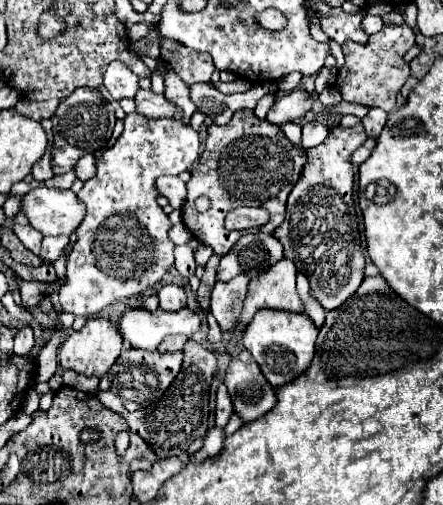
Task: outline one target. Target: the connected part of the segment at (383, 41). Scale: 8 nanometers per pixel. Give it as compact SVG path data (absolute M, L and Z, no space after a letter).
M383 26L381 32L369 36L365 44L347 40L343 44L345 66L337 74L337 88L343 94L345 102L363 104L367 108L383 108L385 112L395 108L397 92L403 88L405 80L409 78L409 64L405 64L403 54L415 44L413 30L403 26Z

